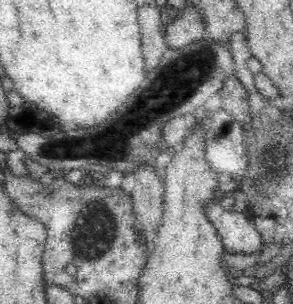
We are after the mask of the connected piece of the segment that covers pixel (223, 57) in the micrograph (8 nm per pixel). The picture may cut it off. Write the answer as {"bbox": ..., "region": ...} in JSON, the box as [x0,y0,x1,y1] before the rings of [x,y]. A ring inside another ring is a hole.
{"bbox":[17,38,234,176],"region":[[[202,38],[181,48],[172,50],[165,48],[160,64],[149,73],[146,72],[144,82],[134,94],[122,104],[122,108],[104,124],[98,124],[88,130],[58,131],[49,137],[36,133],[19,134],[17,144],[20,150],[32,161],[40,163],[50,171],[81,169],[87,165],[99,165],[105,171],[116,170],[122,176],[133,175],[140,166],[156,166],[158,158],[165,154],[166,143],[162,130],[172,119],[187,116],[202,110],[212,95],[222,90],[228,77],[234,75],[234,61],[229,47],[220,45],[208,38]]]}

